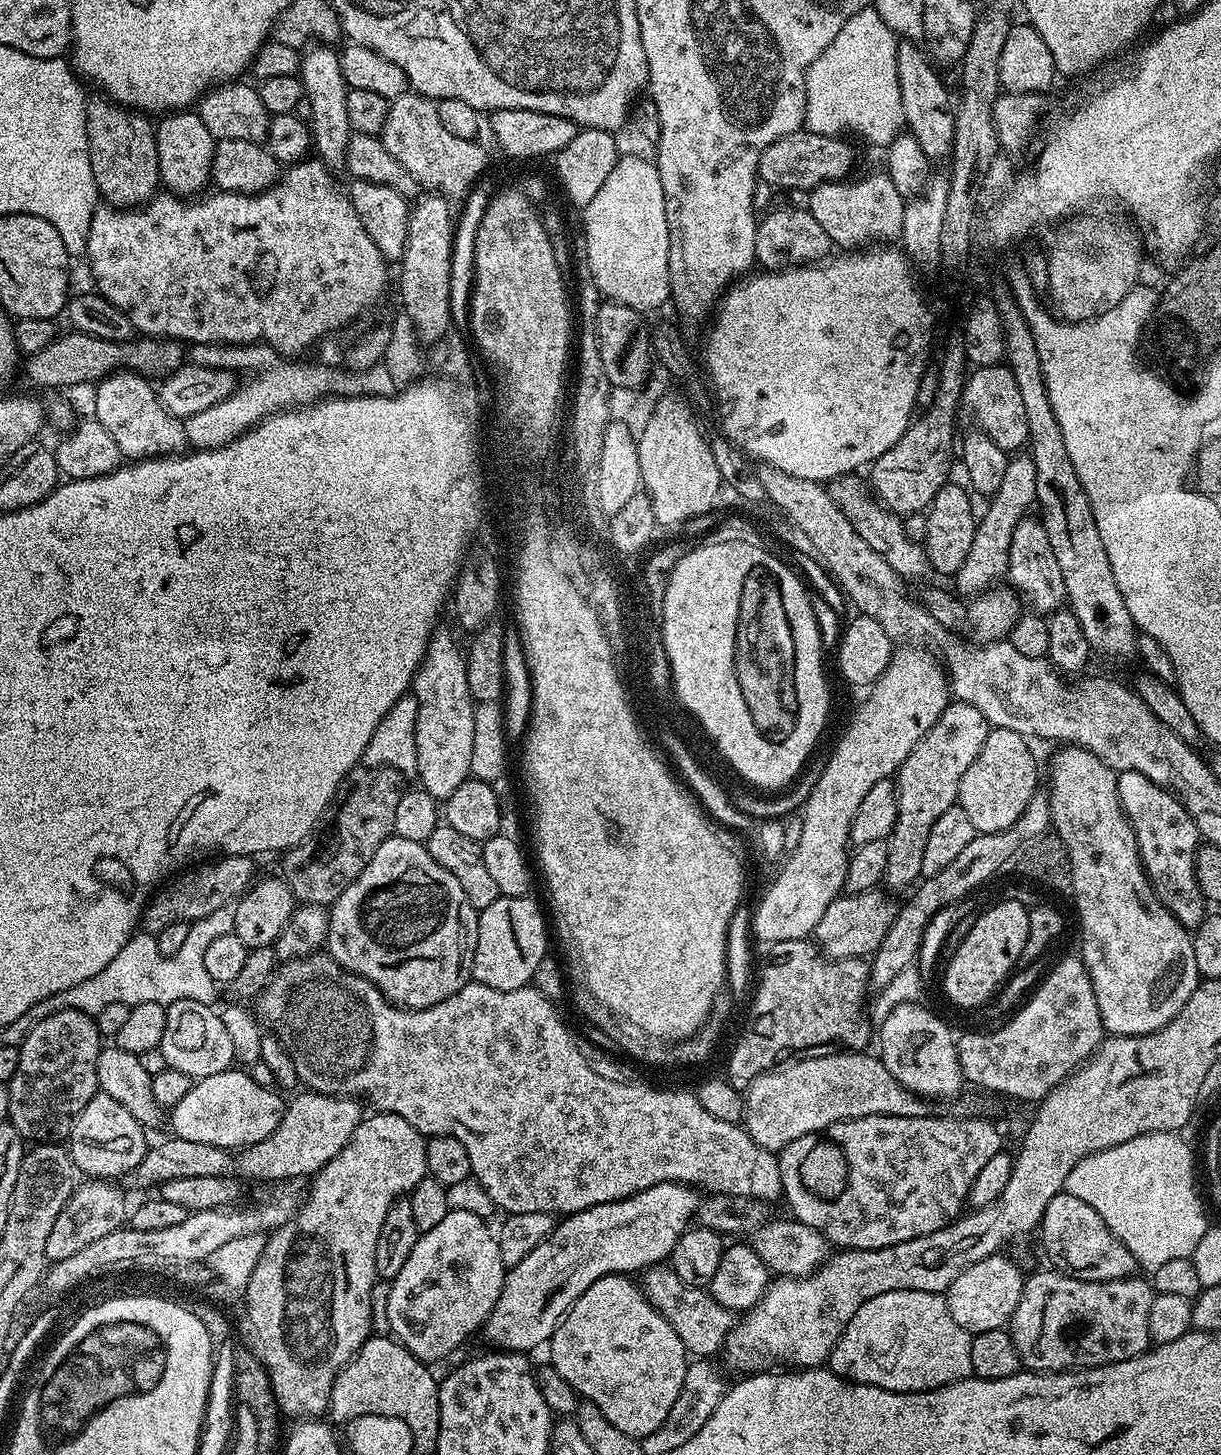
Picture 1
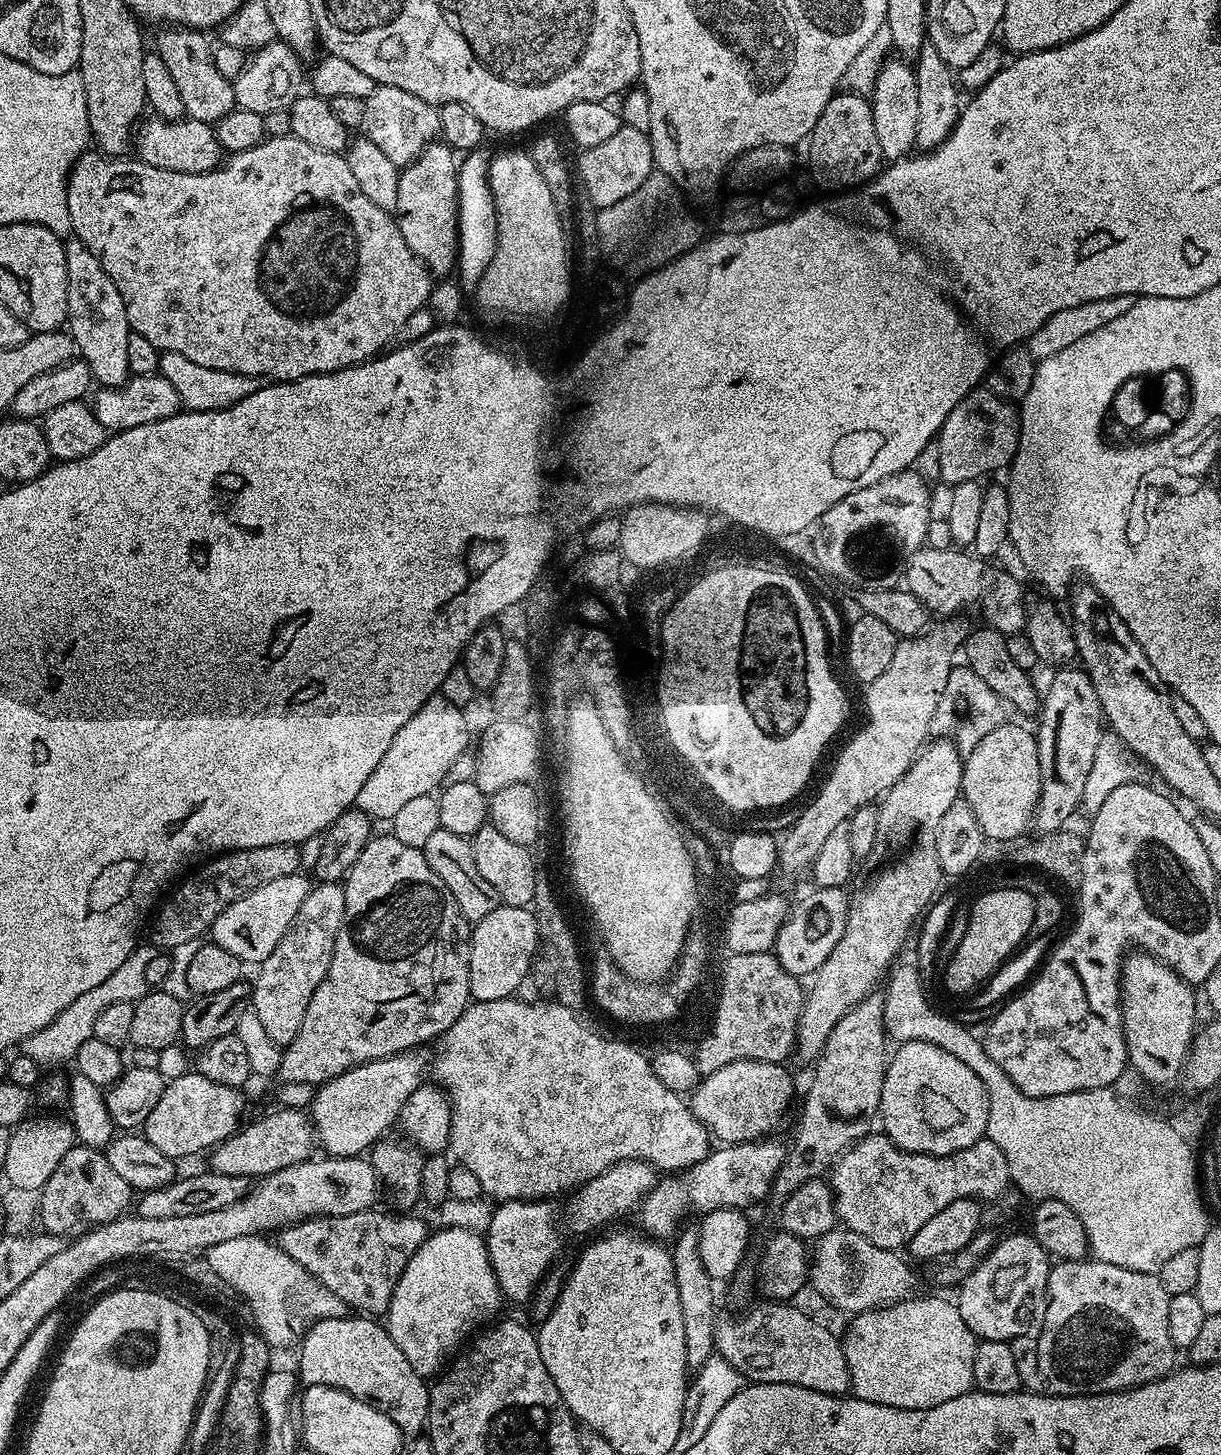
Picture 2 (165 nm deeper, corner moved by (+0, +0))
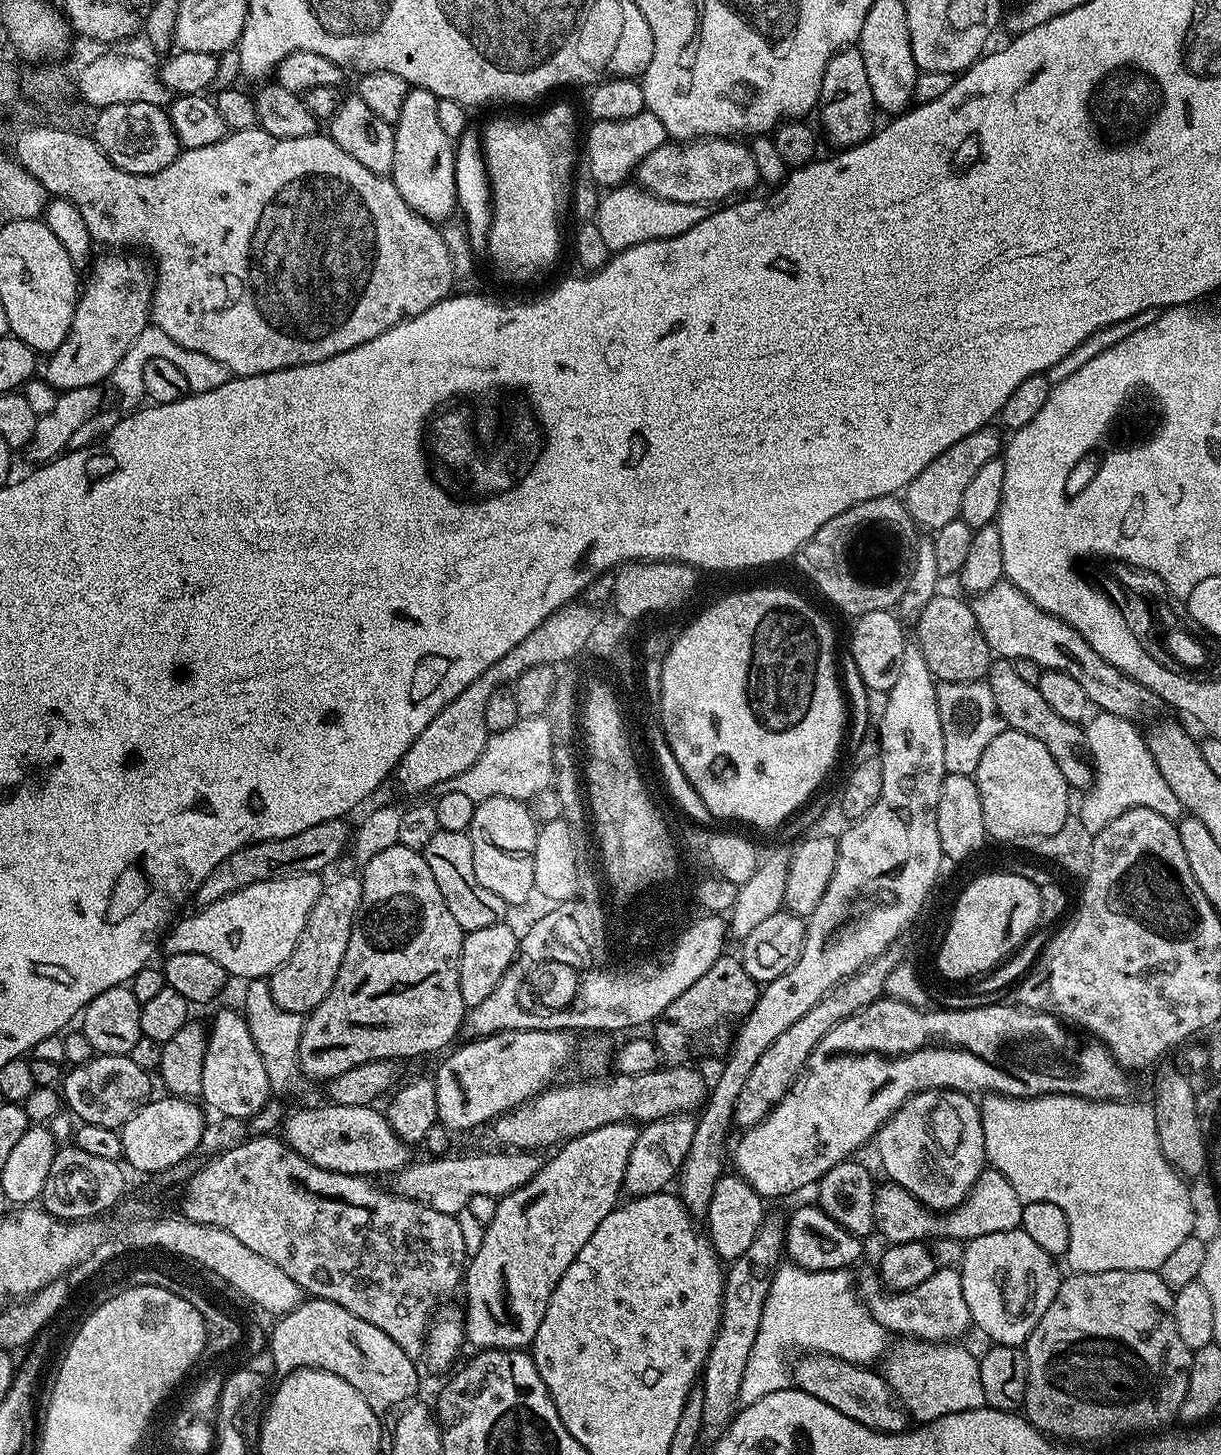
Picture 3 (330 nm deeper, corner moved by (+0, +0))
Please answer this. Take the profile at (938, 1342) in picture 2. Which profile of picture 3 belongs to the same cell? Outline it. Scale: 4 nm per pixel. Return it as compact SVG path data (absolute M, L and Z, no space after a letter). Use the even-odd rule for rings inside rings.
M904 1338L896 1343L887 1349L886 1355L883 1357L882 1375L888 1385L892 1387L892 1395L903 1404L913 1421L929 1424L931 1420L937 1420L946 1414L960 1413L968 1409L986 1406L979 1359L976 1354L973 1355L962 1347L962 1344L915 1338Z

